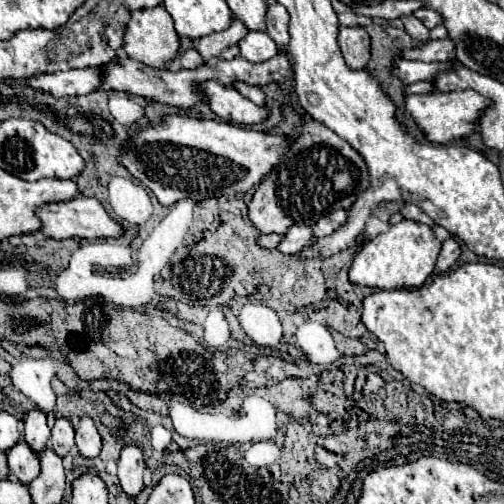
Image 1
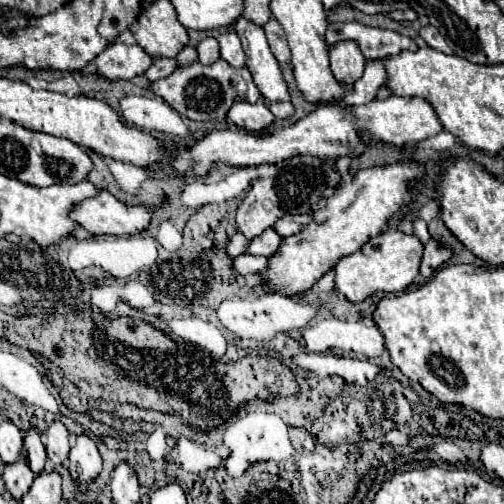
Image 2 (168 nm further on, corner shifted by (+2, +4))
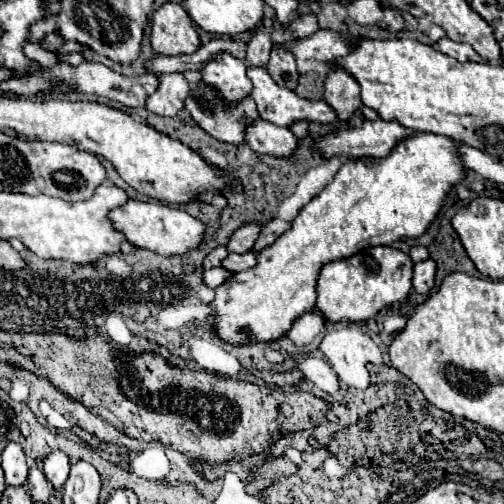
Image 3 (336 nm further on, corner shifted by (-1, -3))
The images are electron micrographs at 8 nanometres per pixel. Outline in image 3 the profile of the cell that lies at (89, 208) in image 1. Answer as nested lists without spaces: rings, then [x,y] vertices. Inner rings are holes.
[[[128,200],[120,208],[114,208],[112,212],[108,212],[108,222],[112,224],[112,228],[122,232],[124,238],[130,244],[158,252],[162,256],[184,254],[184,252],[196,248],[202,240],[202,234],[204,234],[202,222],[198,222],[196,218],[186,214],[182,208],[168,206],[168,204],[162,204],[162,202]]]

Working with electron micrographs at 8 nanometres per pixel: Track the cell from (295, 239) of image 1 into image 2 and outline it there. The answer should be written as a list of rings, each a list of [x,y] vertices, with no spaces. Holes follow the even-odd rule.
[[[267,229],[259,237],[253,237],[245,249],[247,255],[269,255],[277,245],[281,243],[281,235],[277,235],[275,229]]]

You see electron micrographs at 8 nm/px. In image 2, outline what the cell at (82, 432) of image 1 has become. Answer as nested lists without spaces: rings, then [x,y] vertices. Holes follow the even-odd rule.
[[[85,433],[77,435],[75,445],[71,445],[69,473],[75,483],[89,483],[101,473],[101,455]]]

